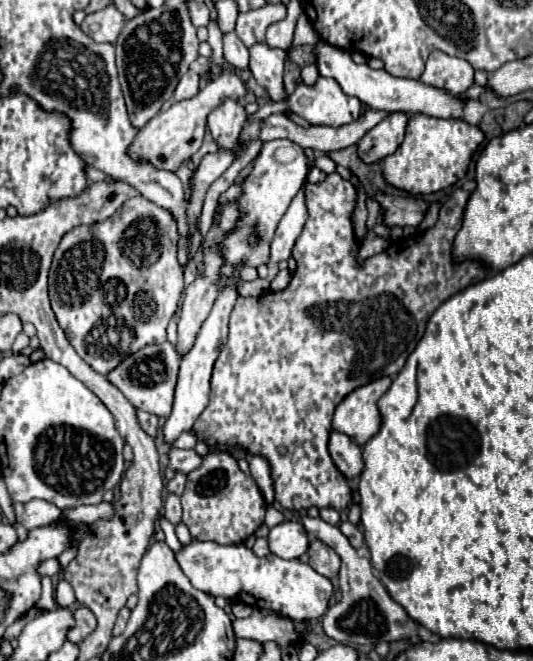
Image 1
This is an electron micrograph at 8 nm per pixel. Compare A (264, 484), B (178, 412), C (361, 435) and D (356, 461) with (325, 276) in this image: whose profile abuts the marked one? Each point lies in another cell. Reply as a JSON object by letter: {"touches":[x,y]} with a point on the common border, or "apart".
{"A":{"touches":[270,471]},"B":{"touches":[214,362]},"C":{"touches":[351,392]},"D":{"touches":[332,459]}}

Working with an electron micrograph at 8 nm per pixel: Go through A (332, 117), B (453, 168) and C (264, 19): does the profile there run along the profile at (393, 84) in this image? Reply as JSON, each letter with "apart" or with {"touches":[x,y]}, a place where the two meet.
{"A":{"touches":[341,87]},"B":{"touches":[434,117]},"C":"apart"}

